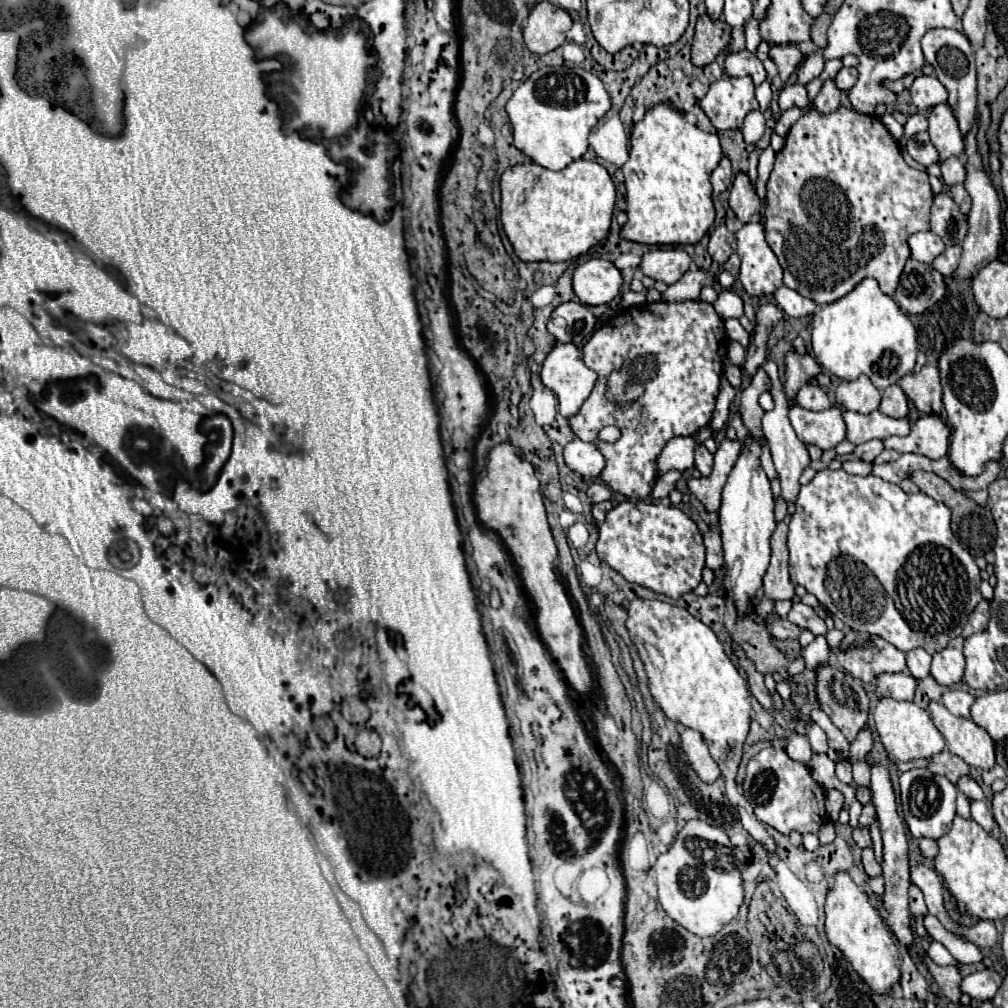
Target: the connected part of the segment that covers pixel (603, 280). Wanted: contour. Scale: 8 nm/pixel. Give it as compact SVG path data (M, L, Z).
M590 259L576 267L572 277L574 293L584 305L604 305L620 295L622 275L606 259Z

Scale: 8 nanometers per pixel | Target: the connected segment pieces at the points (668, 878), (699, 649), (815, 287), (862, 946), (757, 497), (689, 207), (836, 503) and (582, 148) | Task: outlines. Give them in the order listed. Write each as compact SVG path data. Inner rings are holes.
M688 821L674 843L654 865L658 877L658 901L678 925L698 937L712 937L728 925L744 899L740 869L728 835L706 821Z
M634 599L628 607L626 629L644 663L648 687L654 701L674 723L702 733L710 747L710 755L718 763L730 805L740 813L744 829L762 843L770 853L776 853L774 839L766 833L766 825L756 819L752 805L736 789L736 771L742 759L742 745L750 727L750 689L734 663L726 657L722 643L714 631L686 609L658 601Z
M840 107L836 113L830 115L818 115L818 111L810 111L804 117L800 117L788 137L786 137L786 145L784 149L776 155L776 163L774 163L774 171L768 179L768 207L766 207L766 241L770 243L772 251L778 255L778 261L782 265L784 271L784 285L798 291L802 297L812 299L818 305L826 305L826 303L834 303L838 299L842 299L844 295L848 295L862 279L872 277L878 281L880 289L886 295L894 295L896 285L900 281L900 273L904 269L904 263L910 257L910 247L908 247L908 237L912 233L918 231L928 231L930 229L930 207L932 207L932 191L930 191L930 183L928 183L928 175L924 171L916 171L912 167L908 167L900 155L900 147L898 143L892 139L892 135L888 133L888 129L882 125L882 121L878 117L868 117L868 115L860 115L854 109L846 109Z
M838 873L834 889L828 891L826 897L826 935L832 945L836 945L844 957L852 963L854 971L862 977L862 981L880 995L890 993L890 989L900 981L900 953L894 941L892 931L886 927L880 913L872 907L866 893L858 889L848 873Z
M748 435L740 455L728 475L728 481L722 489L722 505L718 509L720 515L720 535L724 545L724 589L728 599L736 605L738 615L746 615L752 599L762 589L762 577L770 563L770 535L776 529L774 521L774 499L770 481L760 465L762 445L760 439Z
M668 103L648 109L644 119L632 127L630 157L622 167L628 221L620 237L644 245L698 243L716 217L710 173L720 159L722 149L716 135L688 123Z
M844 469L818 471L816 477L808 485L800 487L800 495L796 499L796 513L790 519L788 549L790 549L790 577L796 585L804 585L808 593L816 595L818 601L822 605L826 605L828 611L834 617L842 619L850 629L868 631L872 635L878 635L878 637L886 639L888 643L892 643L896 649L900 649L904 653L916 649L916 647L922 647L930 655L942 651L950 643L950 639L954 639L962 633L962 629L968 621L968 615L974 611L974 607L982 599L982 595L978 591L978 587L980 587L980 569L978 569L976 561L972 559L972 555L952 535L950 509L944 503L934 501L926 493L906 493L898 485L888 483L888 481L884 481L880 477L874 477L874 475L866 475L866 477L848 475Z
M540 67L510 97L506 111L510 117L514 145L534 163L560 171L580 159L588 149L592 127L610 109L610 97L602 81L580 67Z

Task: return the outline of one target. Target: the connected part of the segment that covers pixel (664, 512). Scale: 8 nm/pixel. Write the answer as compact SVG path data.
M646 501L618 503L598 525L600 537L596 543L598 557L616 569L626 581L648 587L672 599L694 591L702 581L704 543L696 523L678 507L664 507Z

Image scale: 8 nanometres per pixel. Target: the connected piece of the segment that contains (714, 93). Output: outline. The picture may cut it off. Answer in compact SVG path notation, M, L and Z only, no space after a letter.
M724 77L710 85L700 107L716 129L742 129L748 111L758 109L754 83L750 77Z

